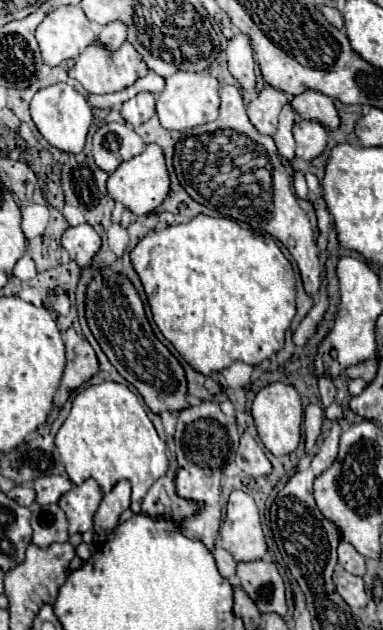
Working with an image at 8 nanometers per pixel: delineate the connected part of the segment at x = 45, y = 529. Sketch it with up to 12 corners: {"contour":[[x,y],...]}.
{"contour":[[58,504],[32,506],[32,544],[68,542]]}

